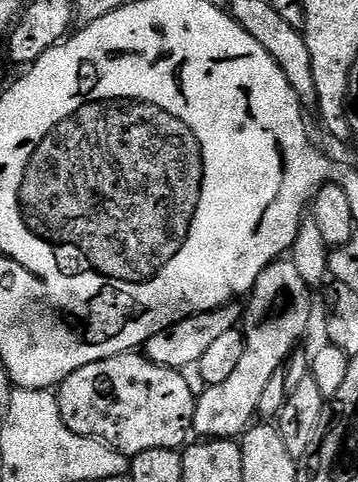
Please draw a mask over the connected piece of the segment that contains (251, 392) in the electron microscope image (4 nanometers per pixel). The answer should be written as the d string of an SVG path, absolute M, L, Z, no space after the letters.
M279 259L273 261L268 267L264 267L264 271L260 271L260 277L256 279L254 288L250 290L248 294L248 300L250 300L250 306L247 304L244 309L244 336L246 342L244 343L244 355L240 355L240 364L232 370L232 376L228 379L224 379L224 383L216 383L215 385L208 385L205 389L201 390L197 394L194 402L194 427L193 432L202 439L238 439L242 434L250 428L252 422L258 417L258 408L260 407L260 399L264 392L264 386L270 382L272 375L276 375L287 364L288 358L295 352L298 340L302 337L302 332L310 325L310 293L306 280L301 278L300 271L296 268L296 263L289 259Z

